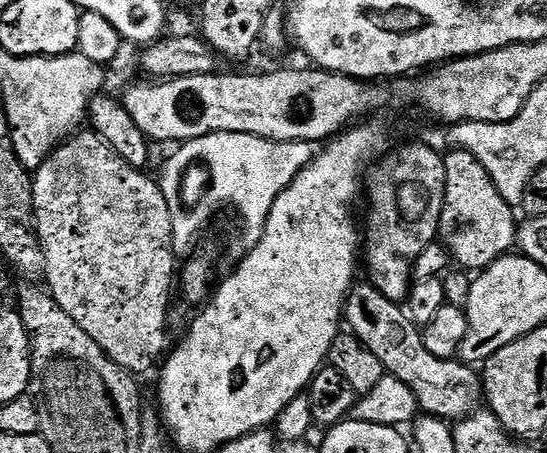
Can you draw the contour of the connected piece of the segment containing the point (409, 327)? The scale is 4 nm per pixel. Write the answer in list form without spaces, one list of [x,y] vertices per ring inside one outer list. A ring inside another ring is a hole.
[[[368,281],[361,282],[358,282],[353,290],[349,292],[349,298],[345,301],[343,319],[347,324],[348,330],[352,334],[357,335],[359,341],[363,341],[363,345],[367,345],[367,349],[371,349],[371,353],[375,353],[375,357],[379,357],[386,376],[390,379],[403,381],[403,385],[407,385],[407,389],[411,389],[411,393],[415,393],[418,408],[426,416],[433,416],[446,421],[460,421],[468,419],[476,411],[482,410],[485,398],[485,384],[482,376],[479,374],[478,368],[467,363],[462,363],[457,359],[440,359],[439,357],[434,357],[427,350],[422,328],[418,327],[410,319],[408,310],[400,302],[387,298],[372,283]]]

